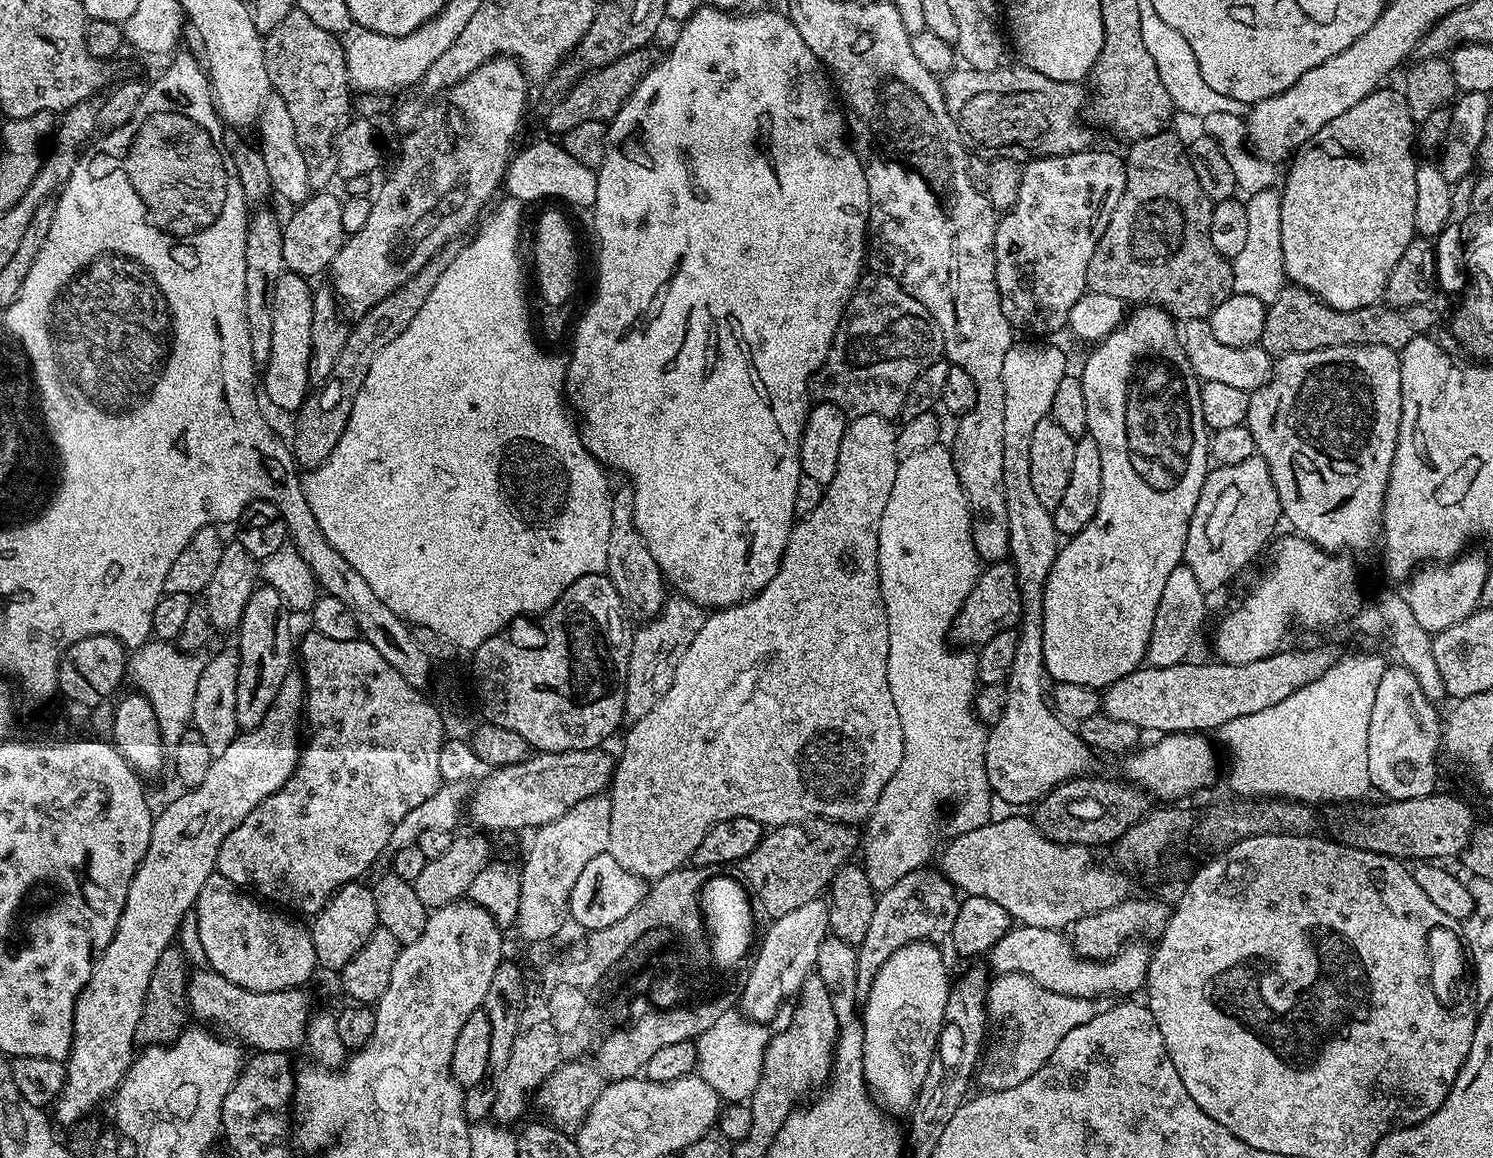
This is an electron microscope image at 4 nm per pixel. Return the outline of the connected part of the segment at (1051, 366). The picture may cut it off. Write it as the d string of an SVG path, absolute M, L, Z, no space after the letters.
M1032 342L1036 344L1020 344L1013 343L1010 350L1006 350L1006 362L1002 362L1002 386L1006 386L1006 414L1004 414L1004 424L1002 433L1002 482L1004 483L1004 493L1006 494L1006 514L1008 515L1008 529L1010 530L1010 538L1008 539L1008 550L1010 553L1010 563L1016 569L1016 577L1018 578L1018 586L1020 587L1020 601L1024 607L1024 615L1021 616L1018 625L1018 650L1014 654L1014 666L1010 666L1010 674L1006 681L1006 714L1002 714L1002 719L994 725L991 725L988 741L986 742L986 754L984 755L984 769L988 775L988 786L992 789L997 801L1005 800L1008 804L1024 804L1028 800L1028 796L1032 802L1039 801L1041 796L1057 788L1059 784L1065 784L1066 781L1079 777L1080 772L1088 764L1088 755L1090 749L1084 740L1080 737L1079 731L1073 730L1065 721L1056 715L1049 697L1046 695L1046 684L1044 688L1044 680L1046 681L1046 673L1044 671L1044 655L1042 654L1042 602L1044 601L1044 583L1050 574L1050 570L1054 566L1054 558L1056 553L1062 547L1061 537L1054 526L1054 518L1052 517L1052 509L1042 506L1038 494L1034 494L1034 485L1030 479L1030 442L1034 442L1034 426L1038 426L1038 422L1049 419L1052 403L1054 402L1054 390L1058 390L1058 382L1062 382L1062 378L1069 371L1068 360L1064 357L1064 352L1060 348L1055 348L1052 344L1044 344L1048 342Z

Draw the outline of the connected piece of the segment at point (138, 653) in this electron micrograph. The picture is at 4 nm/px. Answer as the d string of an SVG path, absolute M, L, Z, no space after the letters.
M153 639L131 653L127 675L136 683L141 697L152 707L165 745L176 744L178 738L189 731L194 710L194 690L198 690L198 678L203 669L204 660L199 655L182 652L175 643L163 640Z

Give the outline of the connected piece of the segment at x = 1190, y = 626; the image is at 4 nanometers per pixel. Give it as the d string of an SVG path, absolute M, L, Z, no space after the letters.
M1181 562L1170 573L1170 578L1166 578L1166 587L1162 590L1162 598L1158 602L1158 614L1154 614L1154 630L1146 657L1151 667L1174 666L1189 659L1188 651L1204 624L1204 600L1206 594L1198 586L1198 578L1194 578L1193 571Z

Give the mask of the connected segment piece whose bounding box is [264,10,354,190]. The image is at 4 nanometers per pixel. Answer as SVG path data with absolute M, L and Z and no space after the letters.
M299 10L288 13L286 18L278 22L278 26L274 26L272 30L264 36L264 57L266 58L266 74L271 91L275 95L280 96L286 102L286 110L290 110L290 118L294 122L294 134L298 138L298 150L302 150L302 158L306 158L306 174L310 174L310 186L313 190L324 190L329 187L331 180L337 179L336 175L336 135L347 126L348 121L353 119L352 100L348 97L350 93L350 81L348 78L348 67L346 66L346 58L344 57L344 44L341 37L334 32L322 30L322 26L317 26L315 22L310 22L310 18L306 18L306 14L302 14Z

